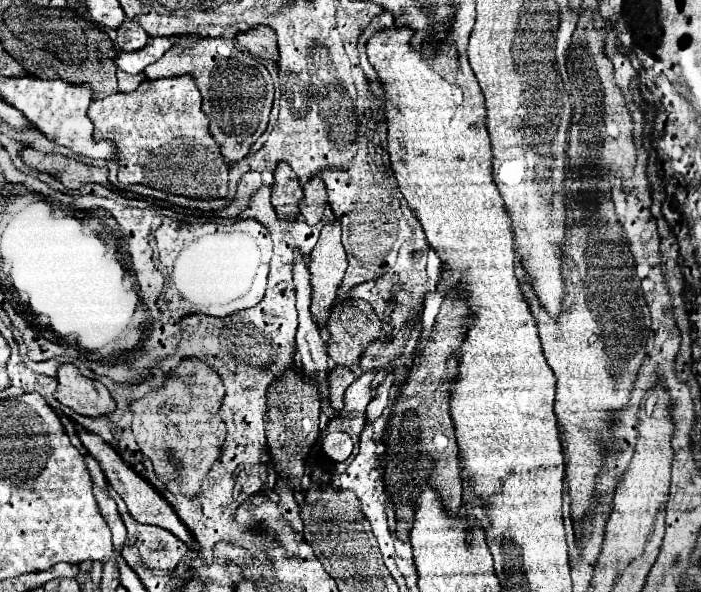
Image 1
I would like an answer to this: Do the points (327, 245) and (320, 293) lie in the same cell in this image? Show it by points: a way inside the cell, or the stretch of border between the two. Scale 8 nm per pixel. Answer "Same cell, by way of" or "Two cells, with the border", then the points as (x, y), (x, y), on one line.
Same cell, by way of (323, 269)

